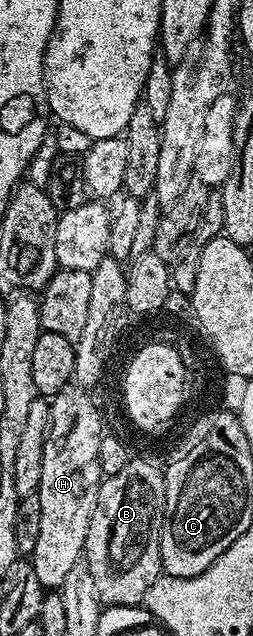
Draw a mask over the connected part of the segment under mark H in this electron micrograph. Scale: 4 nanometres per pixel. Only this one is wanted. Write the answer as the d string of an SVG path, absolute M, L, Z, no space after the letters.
M68 385L50 400L50 423L44 437L41 481L37 490L41 505L41 531L36 548L29 555L33 573L45 589L62 588L73 565L81 562L89 521L104 476L97 461L97 449L105 434L103 419L90 394L78 385Z

